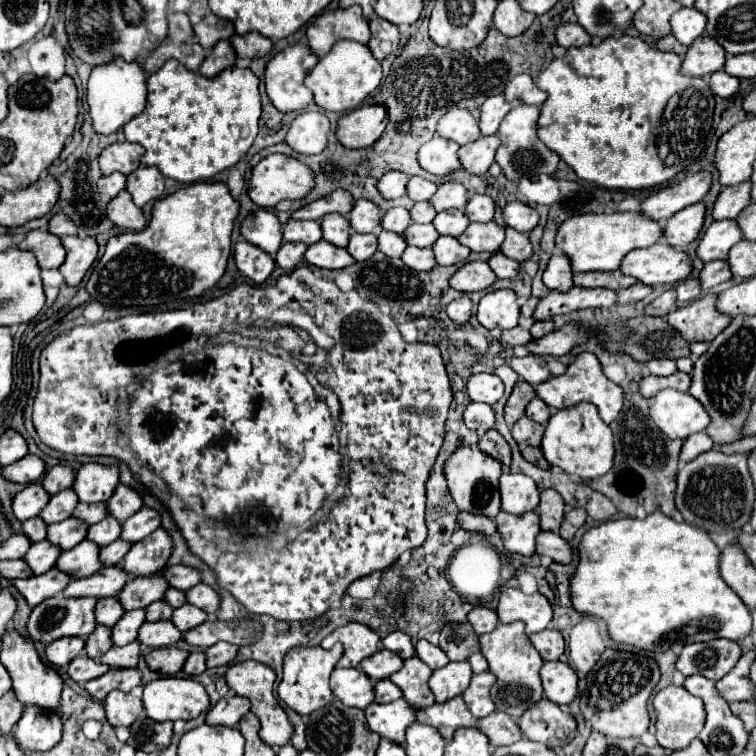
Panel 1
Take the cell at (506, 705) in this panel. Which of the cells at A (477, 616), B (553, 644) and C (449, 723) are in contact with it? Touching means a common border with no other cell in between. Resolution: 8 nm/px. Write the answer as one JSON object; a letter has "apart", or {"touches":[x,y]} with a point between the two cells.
{"A":{"touches":[490,631]},"B":{"touches":[536,649]},"C":"apart"}

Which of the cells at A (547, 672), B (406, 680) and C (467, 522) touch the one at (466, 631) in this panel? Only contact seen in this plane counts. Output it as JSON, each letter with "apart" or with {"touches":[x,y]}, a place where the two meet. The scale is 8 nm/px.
{"A":"apart","B":"apart","C":"apart"}

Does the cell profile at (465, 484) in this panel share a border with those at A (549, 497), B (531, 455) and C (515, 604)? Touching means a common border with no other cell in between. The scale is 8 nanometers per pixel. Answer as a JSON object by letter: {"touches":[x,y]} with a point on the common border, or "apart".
{"A":"apart","B":"apart","C":"apart"}

